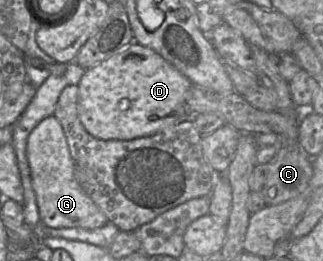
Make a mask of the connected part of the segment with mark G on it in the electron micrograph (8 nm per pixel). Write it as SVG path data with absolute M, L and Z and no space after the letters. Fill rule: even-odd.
M54 115L40 121L29 134L27 159L42 225L49 228L97 229L110 222L78 183L64 130Z

